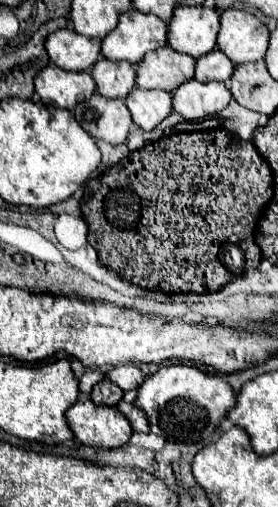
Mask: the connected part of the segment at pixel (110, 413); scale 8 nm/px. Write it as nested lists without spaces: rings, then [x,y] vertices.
[[[91,398],[77,400],[67,412],[67,426],[73,438],[91,448],[115,450],[129,442],[133,430],[127,418],[111,406],[97,406]]]

